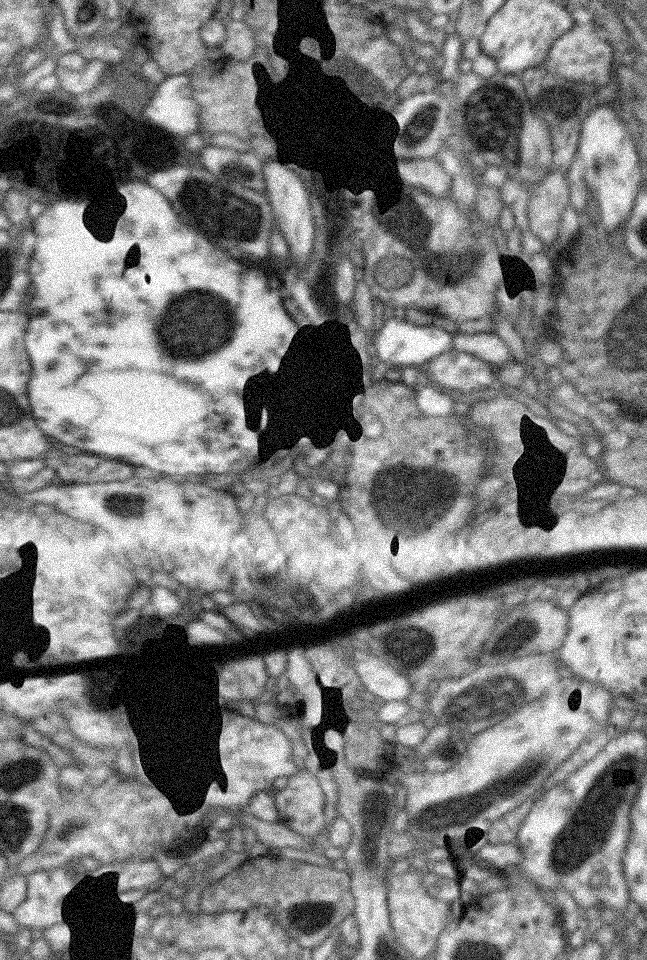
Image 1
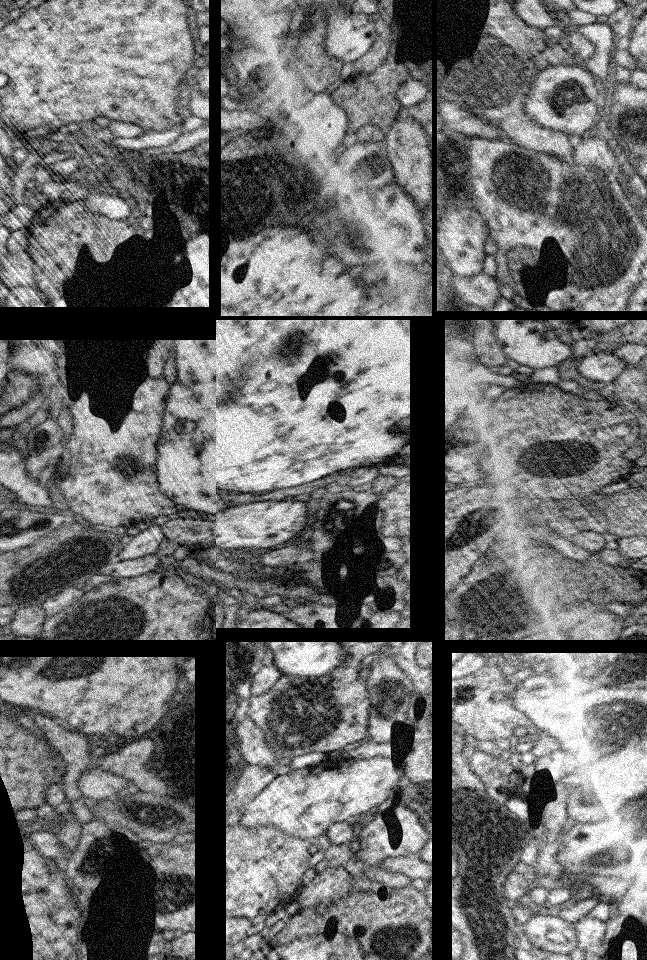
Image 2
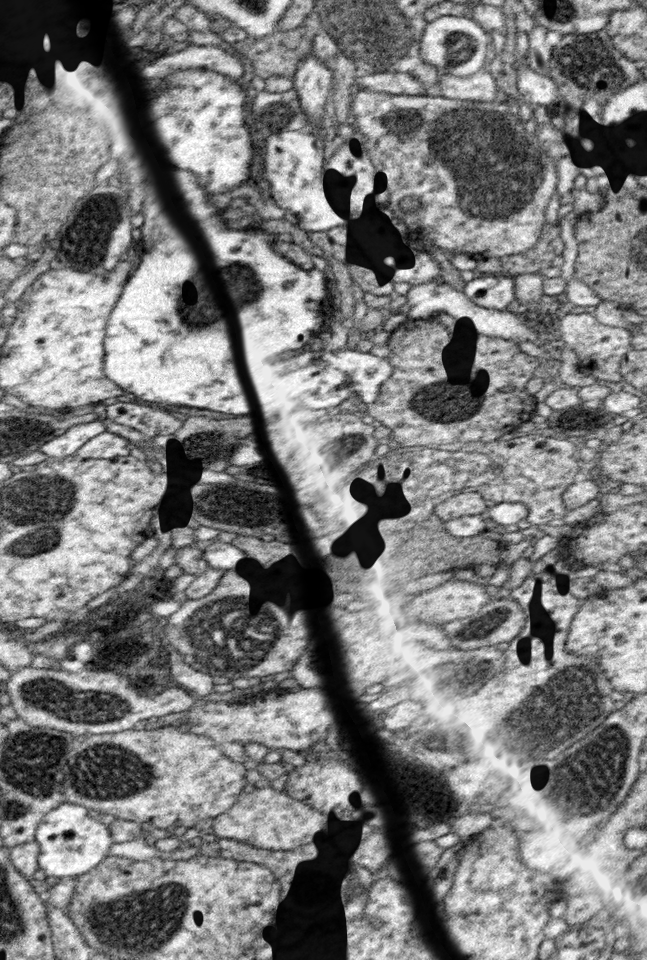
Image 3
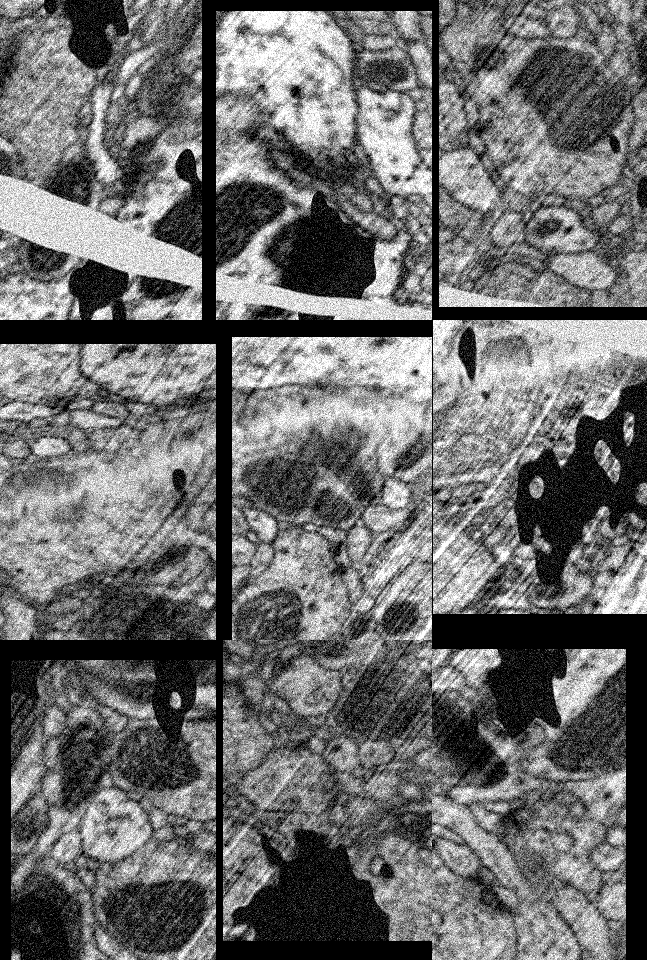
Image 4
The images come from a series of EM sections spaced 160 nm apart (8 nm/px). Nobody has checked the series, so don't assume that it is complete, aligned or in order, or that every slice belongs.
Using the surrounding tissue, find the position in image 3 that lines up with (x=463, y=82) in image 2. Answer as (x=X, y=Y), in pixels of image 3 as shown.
(x=366, y=50)

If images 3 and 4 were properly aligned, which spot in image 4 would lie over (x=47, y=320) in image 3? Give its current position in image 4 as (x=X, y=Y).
(x=10, y=313)

